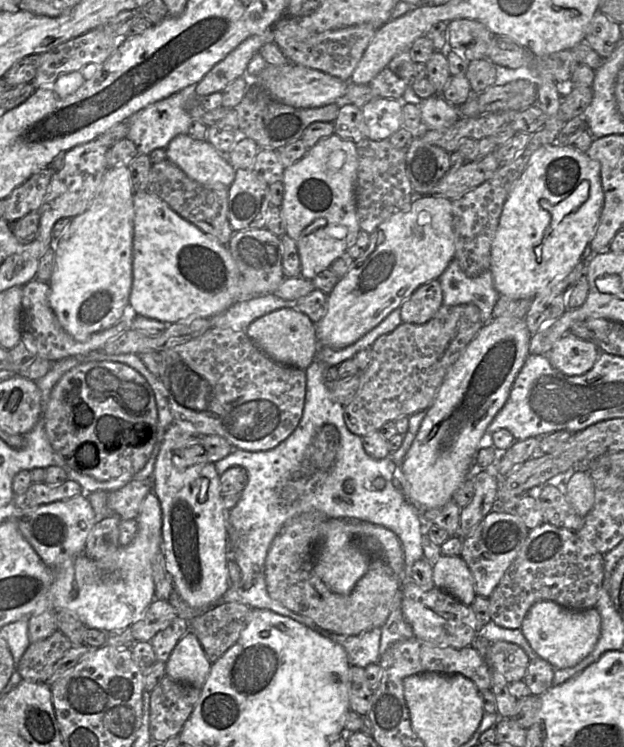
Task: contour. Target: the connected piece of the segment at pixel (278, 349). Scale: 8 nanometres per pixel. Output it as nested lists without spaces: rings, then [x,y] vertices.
[[[282,308],[256,319],[246,334],[270,359],[281,365],[305,370],[317,357],[316,325],[293,308]]]

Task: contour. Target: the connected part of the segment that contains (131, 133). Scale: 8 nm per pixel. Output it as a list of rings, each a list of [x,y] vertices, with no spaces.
[[[190,85],[181,91],[157,101],[133,114],[125,122],[128,125],[127,138],[134,142],[139,154],[149,155],[155,149],[165,149],[170,141],[181,134],[188,134],[193,118],[189,114],[190,104],[196,102],[196,85]]]

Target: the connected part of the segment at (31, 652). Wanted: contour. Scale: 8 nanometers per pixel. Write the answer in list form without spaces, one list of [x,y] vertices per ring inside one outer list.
[[[57,630],[46,639],[31,642],[16,664],[16,671],[23,680],[46,683],[55,664],[72,647],[69,638]]]

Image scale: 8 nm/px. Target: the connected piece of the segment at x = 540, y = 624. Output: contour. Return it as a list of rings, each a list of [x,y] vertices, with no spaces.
[[[542,600],[530,608],[520,630],[538,657],[555,669],[565,669],[577,665],[593,651],[601,633],[601,617],[595,607],[571,610],[553,601]]]

